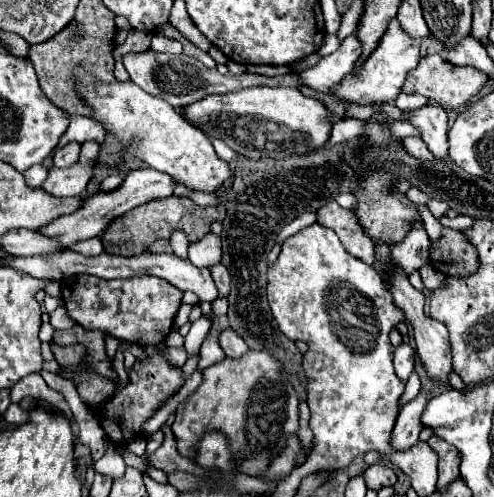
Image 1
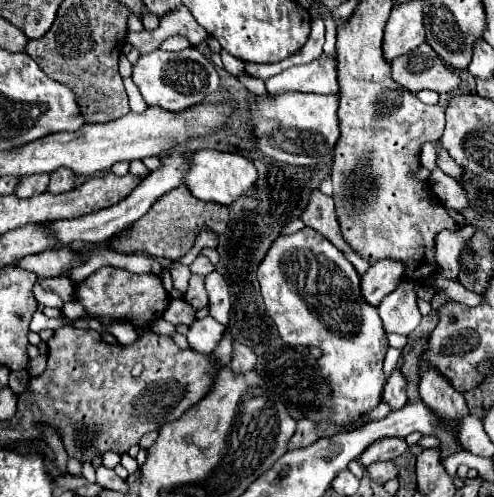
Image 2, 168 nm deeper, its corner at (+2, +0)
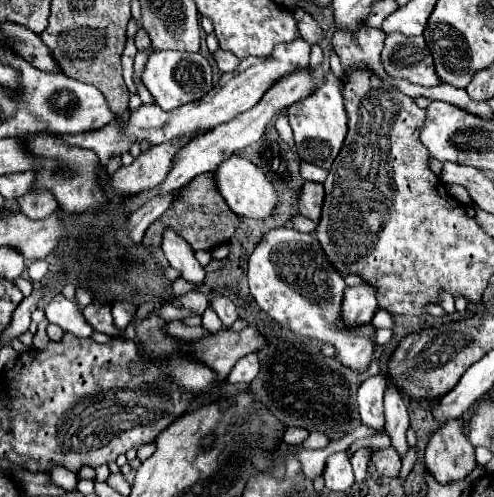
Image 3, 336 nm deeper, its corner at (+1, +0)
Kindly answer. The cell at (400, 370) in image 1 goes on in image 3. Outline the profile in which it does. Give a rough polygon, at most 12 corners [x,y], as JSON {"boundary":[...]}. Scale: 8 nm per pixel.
{"boundary":[[400,390],[384,394],[386,434],[400,456],[408,452],[410,416]]}

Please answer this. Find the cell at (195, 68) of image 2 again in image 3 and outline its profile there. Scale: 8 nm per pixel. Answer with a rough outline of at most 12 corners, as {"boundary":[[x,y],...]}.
{"boundary":[[154,50],[142,82],[162,110],[212,90],[200,52]]}

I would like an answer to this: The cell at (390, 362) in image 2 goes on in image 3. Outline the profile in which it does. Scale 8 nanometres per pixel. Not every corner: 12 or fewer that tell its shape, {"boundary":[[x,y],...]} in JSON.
{"boundary":[[384,374],[364,380],[358,390],[360,418],[370,428],[384,426]]}

